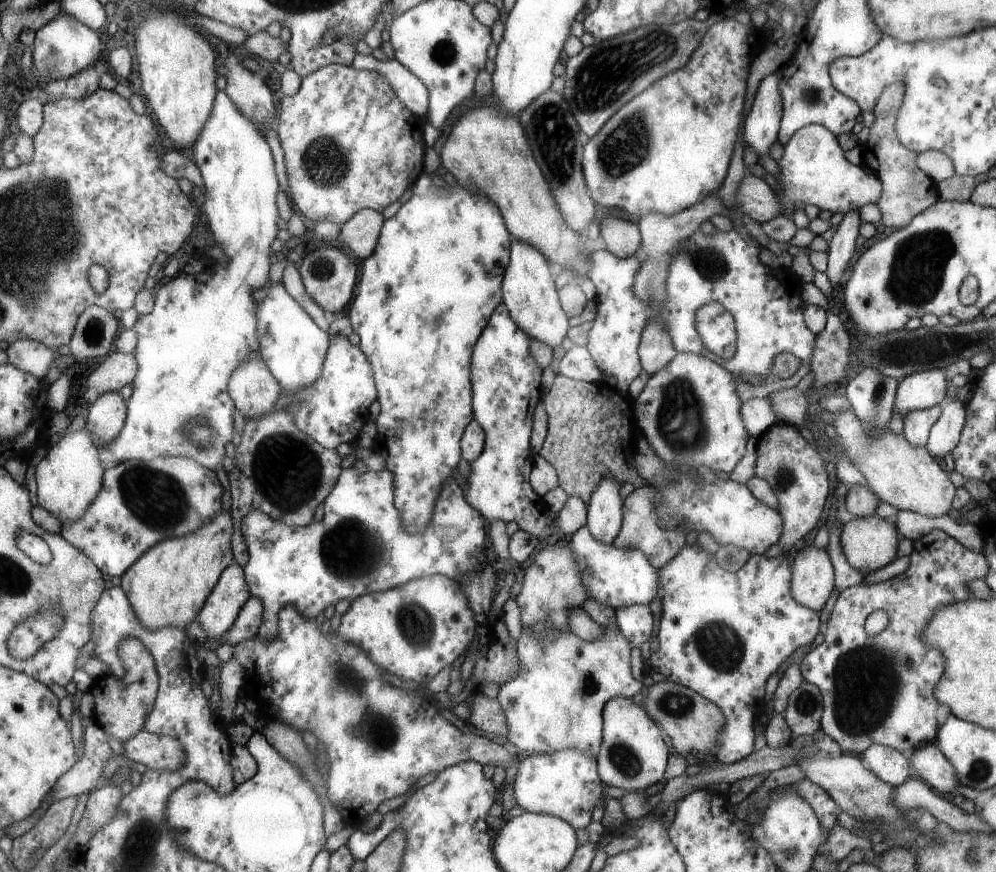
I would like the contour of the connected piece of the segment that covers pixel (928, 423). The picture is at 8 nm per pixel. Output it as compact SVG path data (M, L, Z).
M942 403L930 408L911 410L903 416L903 438L911 442L913 446L923 446L928 440L929 430L935 425L941 414Z

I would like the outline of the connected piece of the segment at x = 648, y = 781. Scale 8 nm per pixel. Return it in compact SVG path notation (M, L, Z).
M613 698L603 709L603 744L597 750L597 774L606 787L628 792L647 789L663 778L669 750L657 724L631 698Z

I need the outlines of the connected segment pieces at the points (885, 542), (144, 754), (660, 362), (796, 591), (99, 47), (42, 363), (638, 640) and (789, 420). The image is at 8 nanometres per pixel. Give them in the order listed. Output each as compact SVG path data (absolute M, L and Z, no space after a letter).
M877 515L853 517L842 526L839 534L839 542L843 548L845 559L853 568L867 575L886 566L891 560L895 559L895 546L897 546L897 530L895 524L885 522Z
M141 730L129 741L123 741L123 756L149 769L179 770L185 766L185 746L169 736Z
M653 322L651 326L641 332L638 356L642 370L647 372L649 376L664 369L676 357L672 339L657 322Z
M808 545L791 555L793 598L807 610L819 611L835 586L835 568L826 548Z
M59 14L33 36L36 38L34 43L36 68L39 68L39 72L44 76L52 76L52 79L72 78L75 74L89 69L89 66L93 66L103 54L103 44L99 34L93 28L89 28L85 22L79 22L69 14Z
M29 338L10 342L7 352L12 364L39 378L47 376L58 355L57 350Z
M648 605L619 606L614 609L614 618L615 625L633 647L639 647L643 642L649 641L653 633L653 618Z
M798 387L775 390L768 395L767 400L775 414L776 423L781 422L798 428L802 425L807 399L805 394L798 390Z

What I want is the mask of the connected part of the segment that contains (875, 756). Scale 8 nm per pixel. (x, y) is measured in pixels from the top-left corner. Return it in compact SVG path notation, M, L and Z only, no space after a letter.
M879 744L864 751L863 763L877 778L891 786L902 784L913 772L903 753Z

